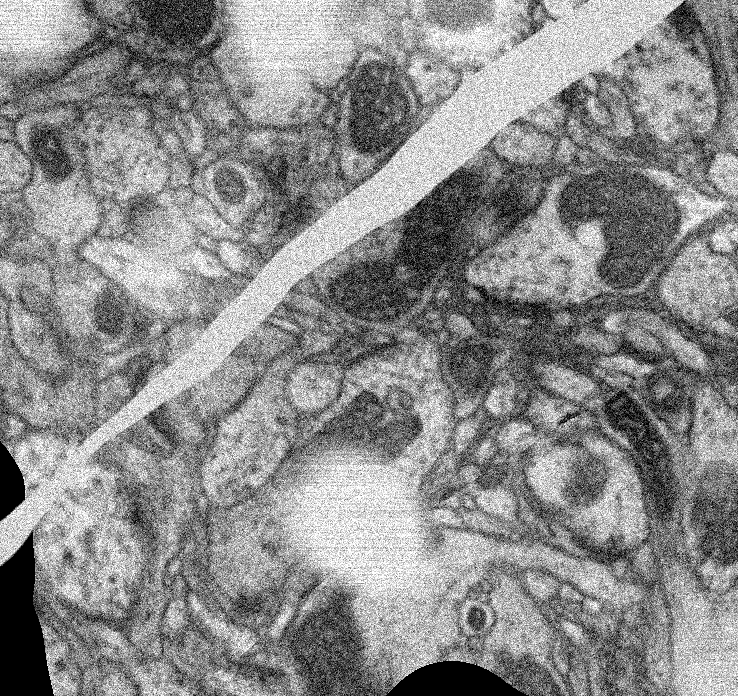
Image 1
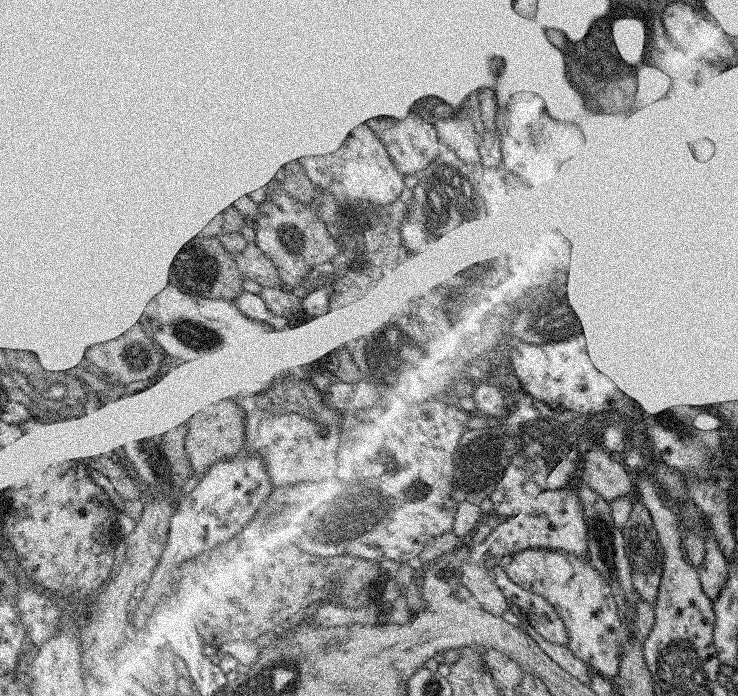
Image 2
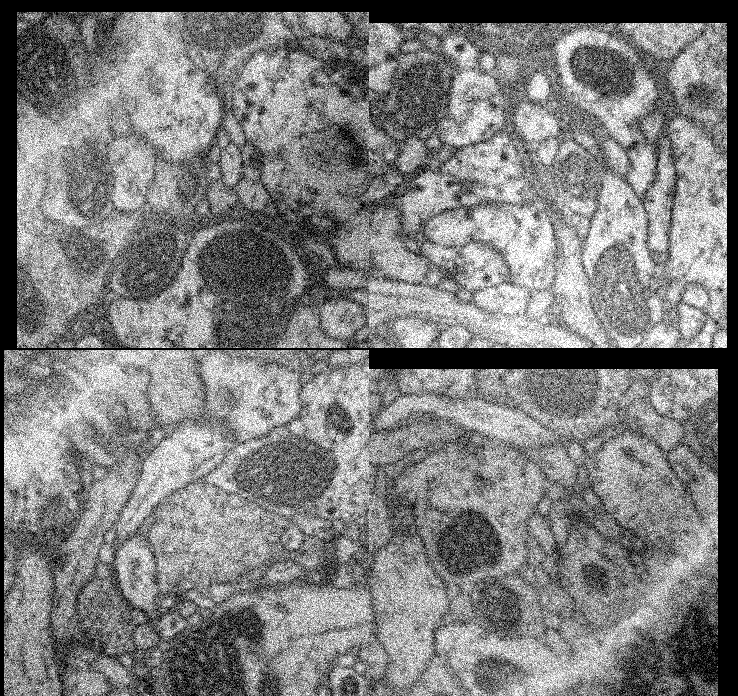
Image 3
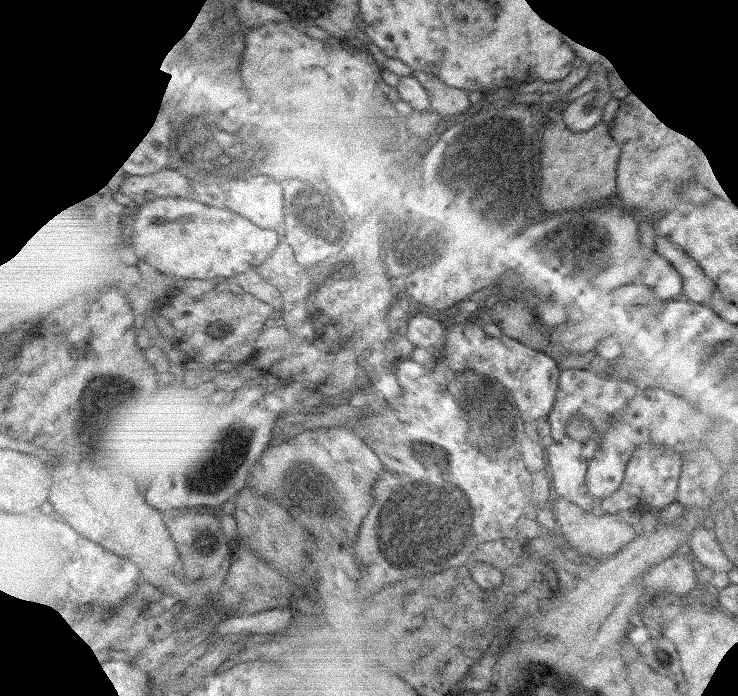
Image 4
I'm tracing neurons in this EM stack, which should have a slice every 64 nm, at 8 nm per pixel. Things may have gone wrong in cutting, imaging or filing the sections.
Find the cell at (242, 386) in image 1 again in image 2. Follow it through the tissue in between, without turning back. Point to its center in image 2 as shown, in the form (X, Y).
(217, 432)

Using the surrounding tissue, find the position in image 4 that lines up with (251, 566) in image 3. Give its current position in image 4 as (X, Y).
(482, 624)

